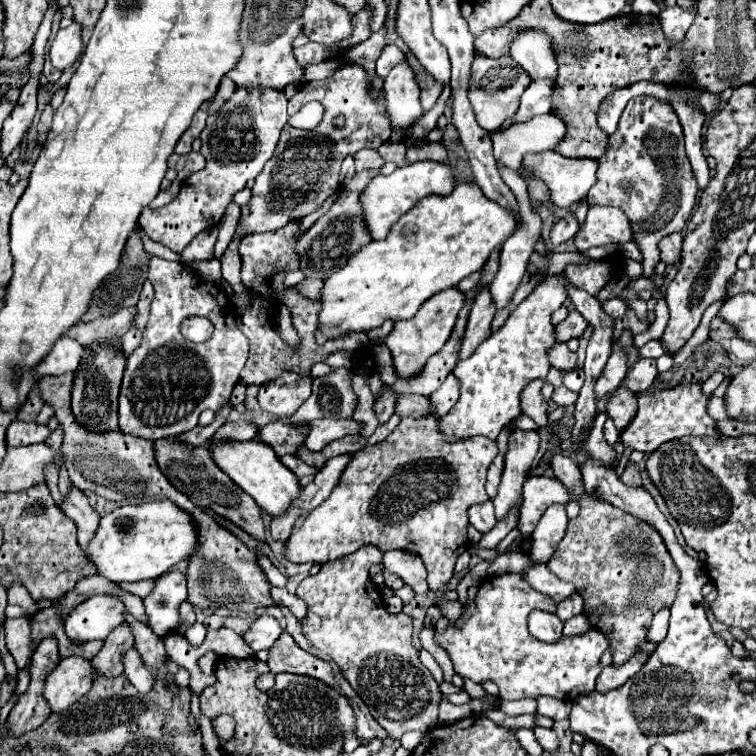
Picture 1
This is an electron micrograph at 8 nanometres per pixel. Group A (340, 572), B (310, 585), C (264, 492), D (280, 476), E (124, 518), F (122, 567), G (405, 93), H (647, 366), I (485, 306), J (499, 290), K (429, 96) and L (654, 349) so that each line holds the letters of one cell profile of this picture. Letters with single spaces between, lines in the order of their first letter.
A B
C D
E F
G
H
I
J
K
L

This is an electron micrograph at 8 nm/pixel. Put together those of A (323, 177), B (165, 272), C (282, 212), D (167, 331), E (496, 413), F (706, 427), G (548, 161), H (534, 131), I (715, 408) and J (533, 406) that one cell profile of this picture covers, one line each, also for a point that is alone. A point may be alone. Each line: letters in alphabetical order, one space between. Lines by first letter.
A C
B D
E
F
G
H
I
J

